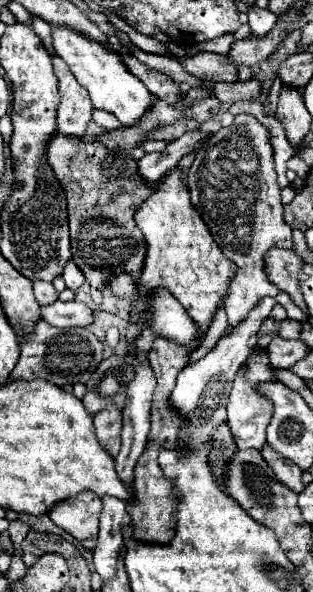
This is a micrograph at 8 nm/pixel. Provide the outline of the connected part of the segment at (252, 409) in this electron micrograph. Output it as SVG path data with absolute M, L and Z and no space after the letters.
M258 348L244 362L244 368L240 368L240 372L236 374L232 392L228 396L228 426L234 434L238 450L246 450L246 448L262 450L262 446L266 442L266 426L268 426L270 414L272 414L272 400L266 400L266 396L260 396L260 392L256 392L256 386L274 382L274 380L278 380L278 378L272 374L272 366L270 366L266 348Z

